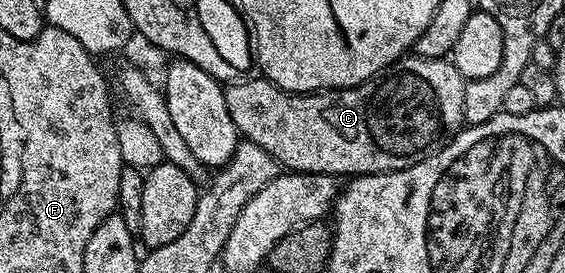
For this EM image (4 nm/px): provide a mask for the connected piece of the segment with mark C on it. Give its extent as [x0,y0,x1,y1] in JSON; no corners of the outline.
[224,56,465,176]

